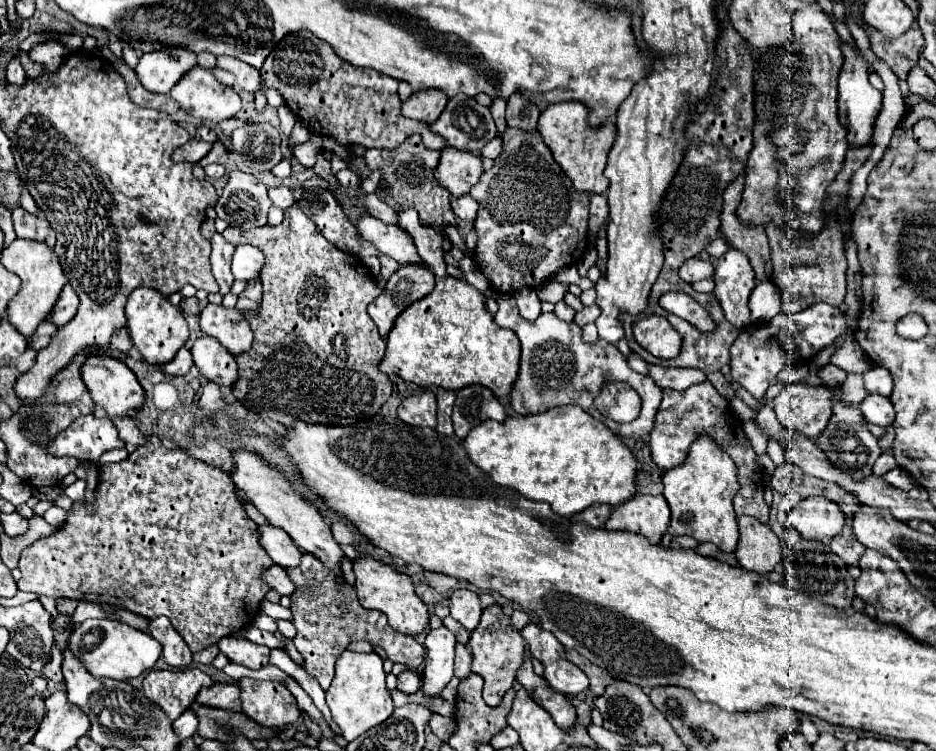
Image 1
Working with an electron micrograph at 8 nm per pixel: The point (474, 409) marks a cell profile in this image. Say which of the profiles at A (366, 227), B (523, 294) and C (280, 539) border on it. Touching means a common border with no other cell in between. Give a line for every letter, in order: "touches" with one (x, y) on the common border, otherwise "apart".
A: apart
B: apart
C: apart

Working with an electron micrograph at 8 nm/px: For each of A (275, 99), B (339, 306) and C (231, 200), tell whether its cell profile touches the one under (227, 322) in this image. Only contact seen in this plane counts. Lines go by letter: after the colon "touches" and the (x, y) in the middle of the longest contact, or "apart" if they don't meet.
A: apart
B: touches (252, 334)
C: apart

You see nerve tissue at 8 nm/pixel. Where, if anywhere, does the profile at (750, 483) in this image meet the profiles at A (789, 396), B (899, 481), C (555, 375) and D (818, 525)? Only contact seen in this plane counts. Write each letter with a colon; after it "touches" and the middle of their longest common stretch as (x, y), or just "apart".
A: apart
B: apart
C: touches (655, 413)
D: apart

